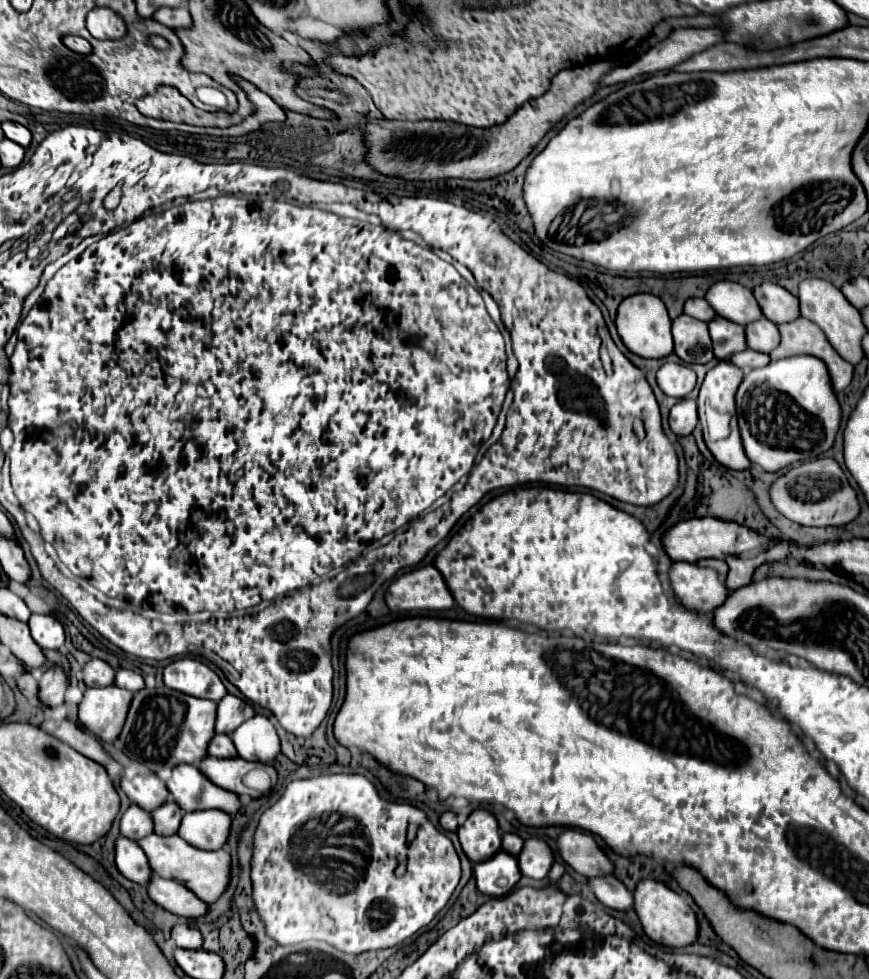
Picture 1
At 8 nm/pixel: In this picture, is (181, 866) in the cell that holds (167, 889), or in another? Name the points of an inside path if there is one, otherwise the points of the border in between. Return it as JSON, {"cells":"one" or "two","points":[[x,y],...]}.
{"cells":"two","points":[[154,875],[179,882],[185,888],[192,890],[193,894],[197,895],[197,898],[208,903]]}

